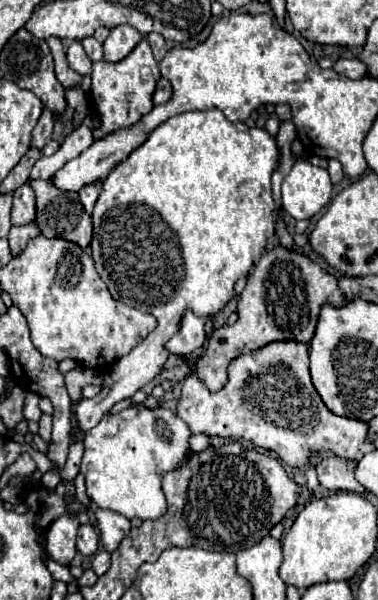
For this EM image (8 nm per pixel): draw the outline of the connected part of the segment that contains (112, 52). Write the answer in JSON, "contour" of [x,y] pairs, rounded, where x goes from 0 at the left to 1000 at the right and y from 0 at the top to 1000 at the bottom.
{"contour":[[[317,42],[302,45],[275,68],[275,98],[280,102],[323,102],[376,65],[376,58],[349,42]]]}

